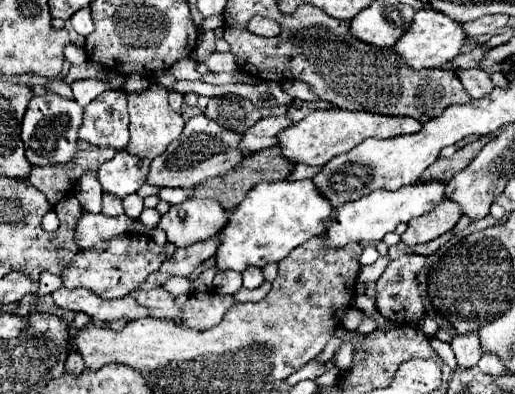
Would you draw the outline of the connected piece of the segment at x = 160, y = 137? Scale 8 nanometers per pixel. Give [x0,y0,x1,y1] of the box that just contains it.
[126,81,184,159]

